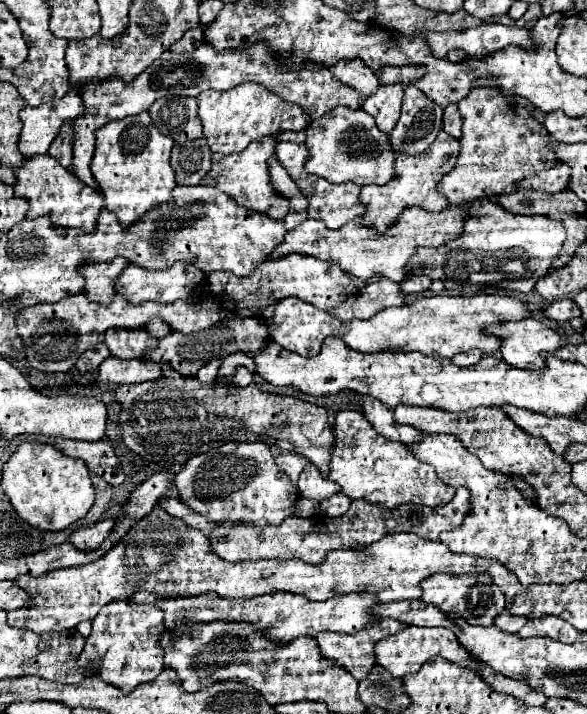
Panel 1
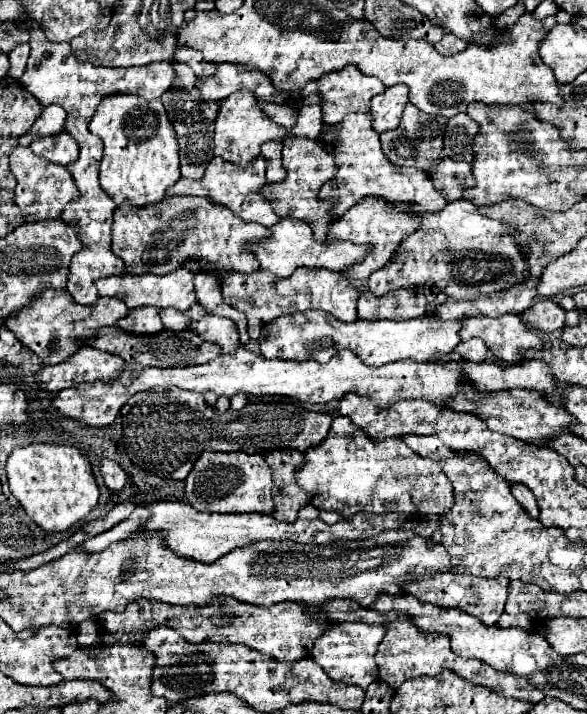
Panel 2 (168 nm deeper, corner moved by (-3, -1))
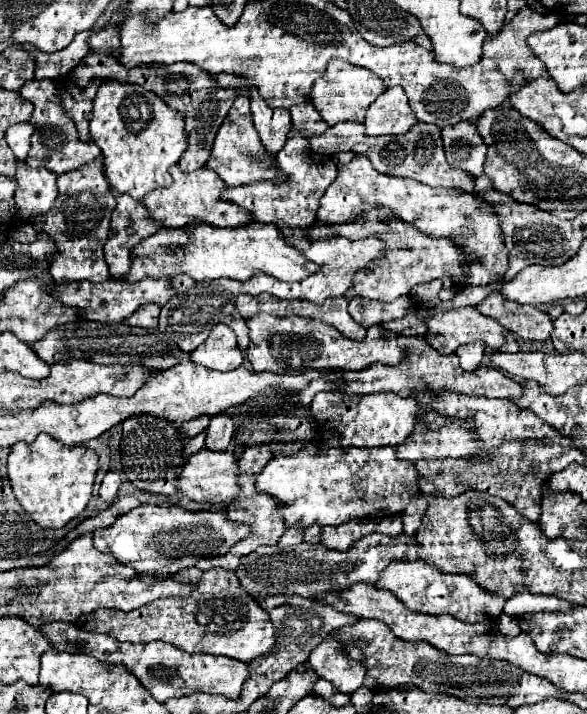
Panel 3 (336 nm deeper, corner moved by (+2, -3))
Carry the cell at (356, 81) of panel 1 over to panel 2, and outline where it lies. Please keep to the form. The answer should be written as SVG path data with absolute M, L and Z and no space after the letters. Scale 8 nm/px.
M347 65L341 71L327 73L319 79L319 91L323 95L323 121L339 123L347 113L369 111L369 101L385 89L379 79L371 79L355 65Z

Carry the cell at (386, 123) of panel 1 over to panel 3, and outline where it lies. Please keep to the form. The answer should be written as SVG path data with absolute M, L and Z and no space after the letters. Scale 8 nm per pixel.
M402 87L386 89L366 111L366 135L404 135L418 123Z

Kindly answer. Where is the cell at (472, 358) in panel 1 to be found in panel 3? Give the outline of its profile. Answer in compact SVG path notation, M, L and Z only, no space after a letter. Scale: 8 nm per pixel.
M472 341L456 349L456 355L460 357L460 367L464 371L476 371L478 365L482 363L484 353L486 353L486 345L482 341Z

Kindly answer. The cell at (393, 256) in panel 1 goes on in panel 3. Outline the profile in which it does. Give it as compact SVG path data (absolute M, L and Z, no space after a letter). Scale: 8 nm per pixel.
M256 221L250 225L240 227L212 227L206 223L196 223L194 227L182 227L182 229L158 229L152 237L146 237L132 249L132 267L124 281L140 281L144 277L172 277L186 273L194 281L204 279L236 279L246 281L252 277L252 271L262 271L270 277L276 277L278 281L302 281L302 277L308 277L314 273L314 265L310 261L304 261L302 253L286 241L282 241L282 235L274 225L258 225Z

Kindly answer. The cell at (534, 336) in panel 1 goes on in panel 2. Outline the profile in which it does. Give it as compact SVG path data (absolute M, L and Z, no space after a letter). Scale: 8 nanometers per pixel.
M503 315L497 319L491 317L471 317L463 319L463 327L459 331L461 339L479 337L485 345L505 363L519 365L525 359L521 351L525 349L545 349L545 343L531 327L523 325L517 315Z

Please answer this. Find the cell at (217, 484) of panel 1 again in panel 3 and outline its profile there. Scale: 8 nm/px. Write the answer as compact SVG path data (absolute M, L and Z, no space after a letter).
M200 449L184 465L184 469L178 477L178 487L186 497L190 497L194 501L212 501L212 503L220 503L220 505L230 505L230 501L238 495L236 479L238 479L238 461L230 451Z

